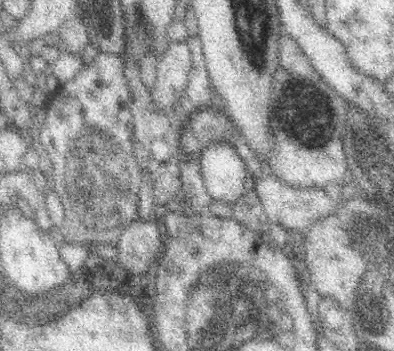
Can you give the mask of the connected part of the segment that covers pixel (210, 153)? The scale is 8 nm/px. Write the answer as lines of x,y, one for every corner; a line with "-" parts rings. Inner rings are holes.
211,141
199,157
204,185
215,204
236,203
245,190
250,164
239,157
233,141

